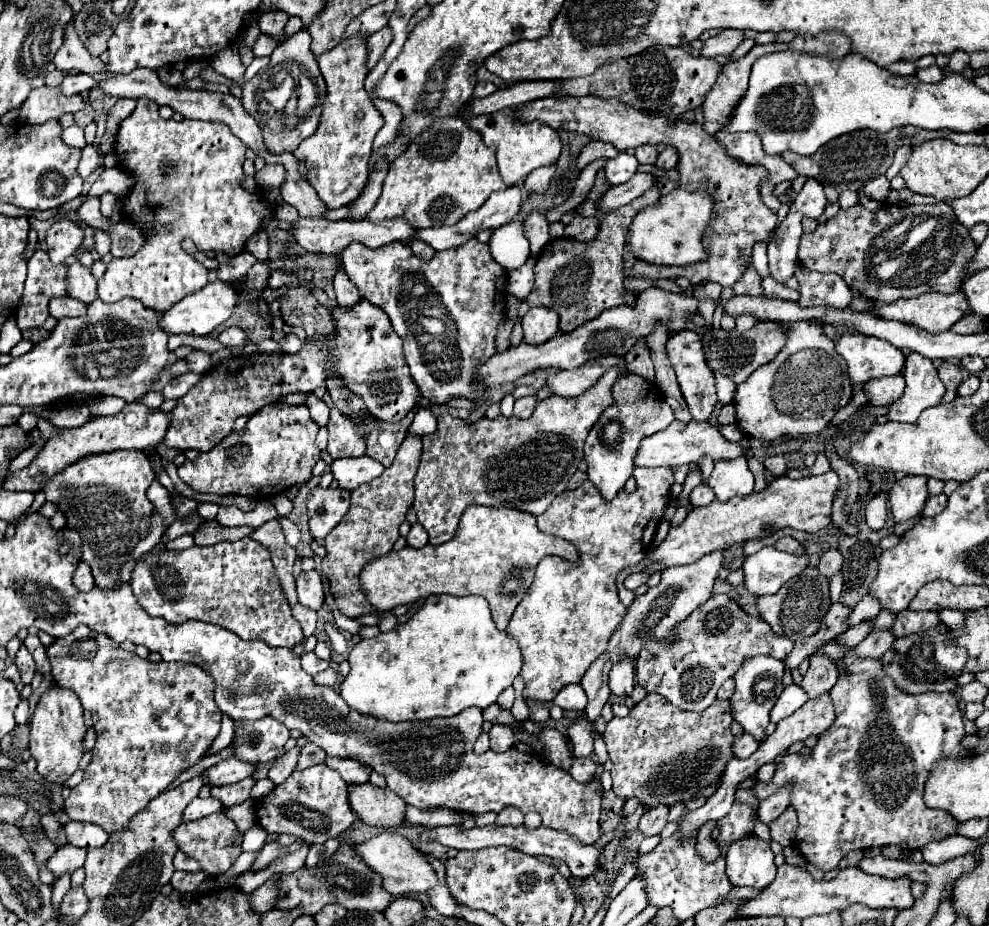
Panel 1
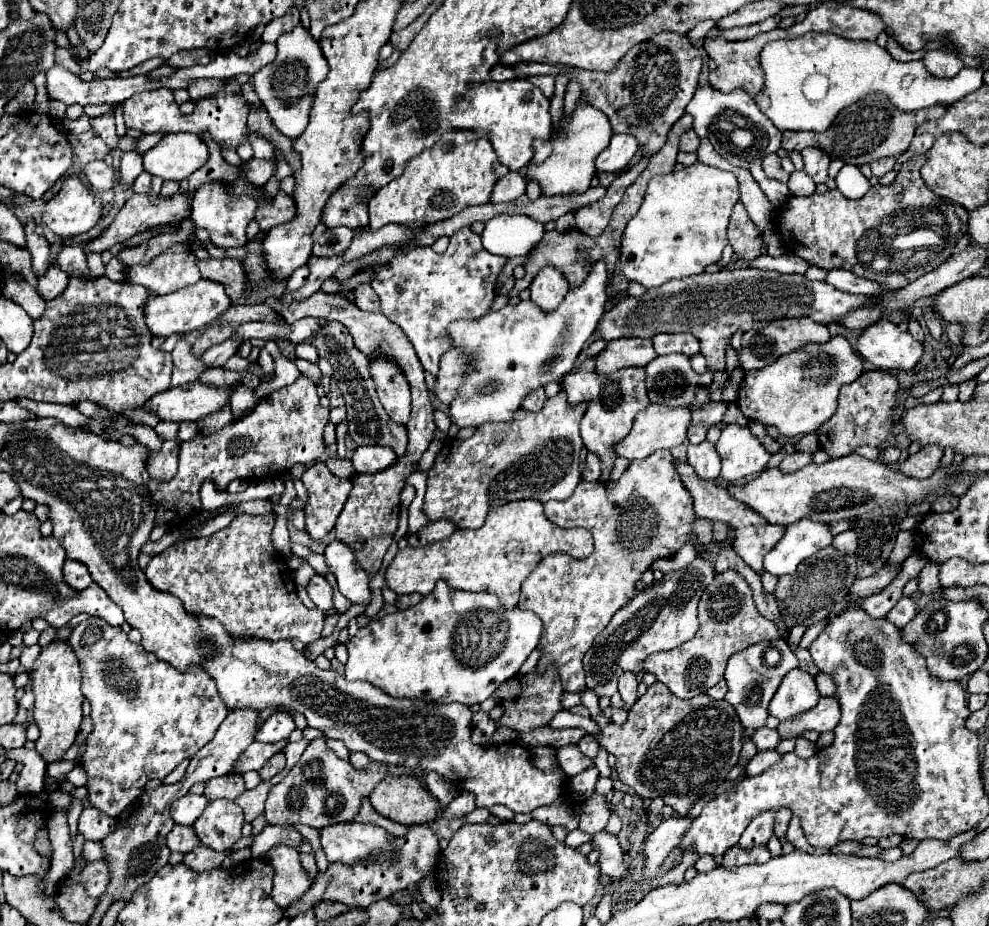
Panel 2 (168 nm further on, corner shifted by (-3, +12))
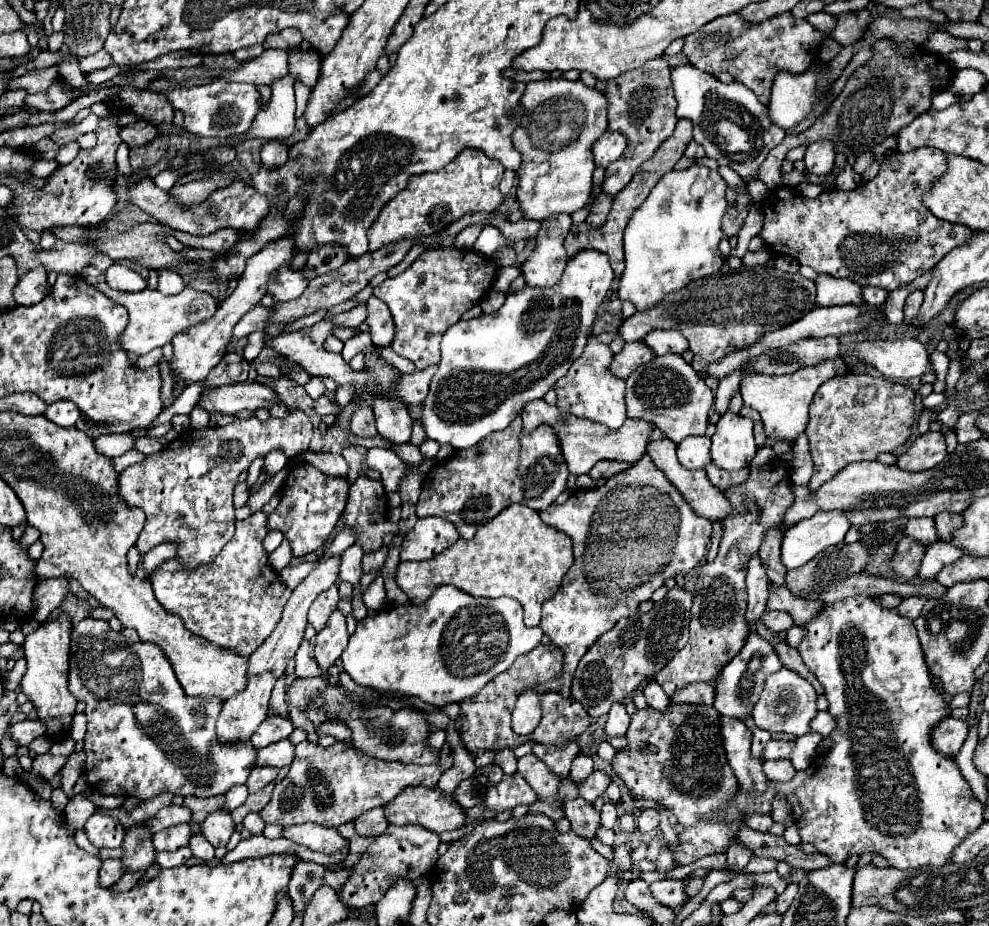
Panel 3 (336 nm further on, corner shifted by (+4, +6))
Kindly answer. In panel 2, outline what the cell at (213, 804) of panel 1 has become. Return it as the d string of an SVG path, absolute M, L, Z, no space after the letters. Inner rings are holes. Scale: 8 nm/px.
M186 794L180 800L176 800L170 808L172 818L176 824L186 824L190 826L202 812L204 808L210 804L210 798L206 798L204 794Z

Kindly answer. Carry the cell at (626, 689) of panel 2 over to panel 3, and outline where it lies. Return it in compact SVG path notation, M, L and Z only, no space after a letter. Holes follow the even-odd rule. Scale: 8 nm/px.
M615 702L607 714L605 734L607 736L625 736L627 728L629 728L629 714L625 712L625 706L621 702Z

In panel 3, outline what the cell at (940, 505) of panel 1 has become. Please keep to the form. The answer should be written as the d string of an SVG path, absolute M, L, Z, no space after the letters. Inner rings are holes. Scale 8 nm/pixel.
M937 514L935 526L937 526L937 538L943 542L949 542L953 538L953 532L963 526L963 516L961 514Z

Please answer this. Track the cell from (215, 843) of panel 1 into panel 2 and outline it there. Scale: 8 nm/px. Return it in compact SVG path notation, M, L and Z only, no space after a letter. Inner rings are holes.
M212 800L202 816L192 824L200 842L212 850L226 852L242 836L244 812L232 800Z

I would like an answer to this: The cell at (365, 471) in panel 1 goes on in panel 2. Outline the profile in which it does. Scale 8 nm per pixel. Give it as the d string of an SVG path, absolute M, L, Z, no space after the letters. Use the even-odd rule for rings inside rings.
M358 446L350 458L354 474L374 474L388 468L388 464L392 464L394 460L396 454L386 446Z

